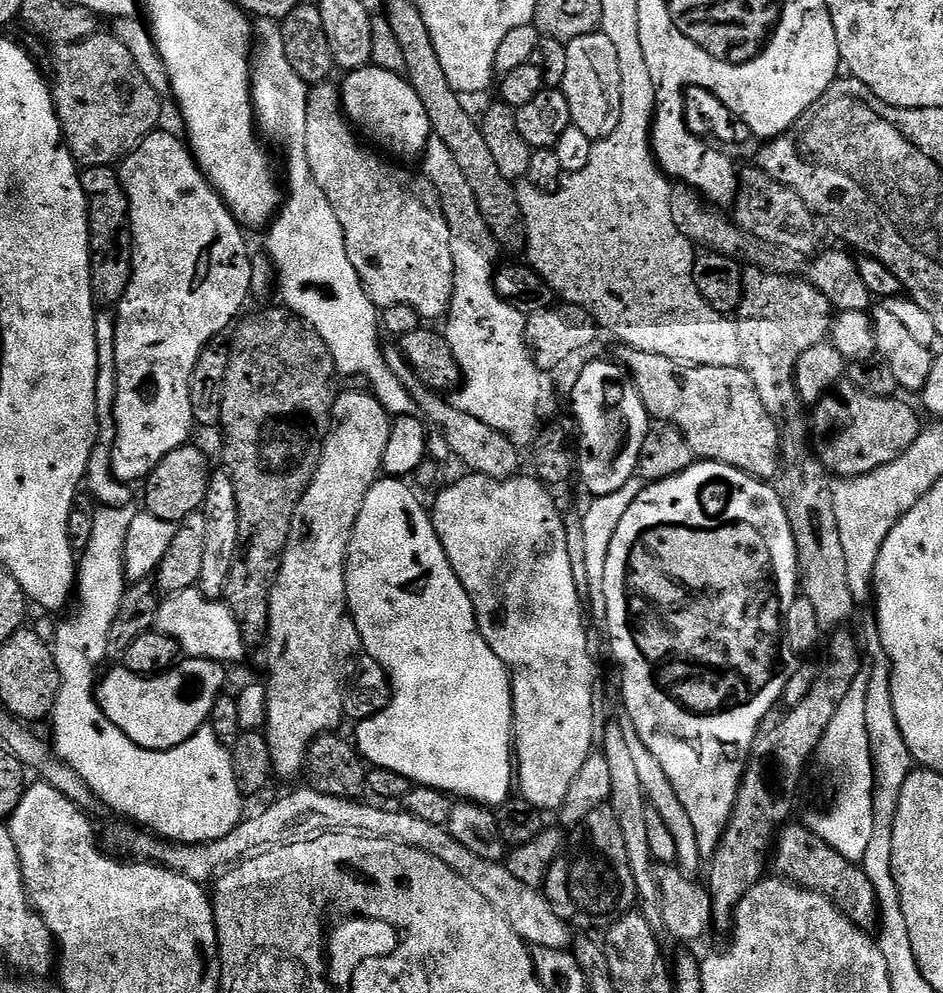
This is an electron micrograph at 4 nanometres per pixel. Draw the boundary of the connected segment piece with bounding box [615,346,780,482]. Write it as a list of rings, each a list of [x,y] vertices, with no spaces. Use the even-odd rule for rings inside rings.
[[[627,346],[617,349],[615,359],[631,376],[649,417],[660,424],[676,427],[684,435],[696,458],[734,466],[765,482],[775,481],[780,470],[780,427],[766,406],[762,406],[762,398],[758,398],[758,390],[754,390],[754,382],[748,371],[742,366],[731,368],[683,364],[674,358],[662,358],[662,354],[650,354],[646,350]]]

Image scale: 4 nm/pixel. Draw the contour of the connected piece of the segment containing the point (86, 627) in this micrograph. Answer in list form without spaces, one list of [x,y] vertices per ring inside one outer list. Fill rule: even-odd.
[[[135,503],[121,508],[99,509],[100,513],[92,520],[92,529],[88,532],[88,545],[78,556],[76,570],[76,587],[74,589],[74,608],[76,613],[68,621],[57,623],[56,639],[51,645],[52,656],[56,659],[56,669],[60,675],[60,689],[56,704],[52,708],[51,743],[55,755],[68,764],[82,782],[98,797],[105,809],[117,812],[120,816],[129,816],[133,825],[147,830],[169,842],[207,842],[226,838],[234,826],[238,826],[245,815],[245,801],[238,790],[238,782],[234,782],[234,766],[231,751],[212,732],[203,726],[188,740],[177,748],[164,751],[152,751],[139,748],[126,734],[108,721],[103,710],[97,704],[94,689],[98,676],[92,673],[96,660],[88,656],[88,636],[105,638],[110,633],[119,604],[123,600],[126,589],[124,574],[124,542],[130,524],[134,521],[138,508]]]

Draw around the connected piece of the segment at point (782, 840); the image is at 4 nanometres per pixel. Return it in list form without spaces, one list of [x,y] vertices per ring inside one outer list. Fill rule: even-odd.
[[[789,822],[780,829],[774,840],[770,864],[773,869],[776,867],[777,877],[790,884],[797,884],[799,888],[822,894],[846,919],[859,928],[872,930],[877,927],[878,909],[874,886],[870,886],[870,878],[866,878],[863,867],[842,858],[842,854],[838,854],[834,846],[818,838],[818,834],[814,834],[807,823]]]

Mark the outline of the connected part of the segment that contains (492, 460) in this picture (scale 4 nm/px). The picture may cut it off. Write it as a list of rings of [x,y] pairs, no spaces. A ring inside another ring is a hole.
[[[385,347],[383,356],[395,377],[402,382],[402,386],[409,392],[409,396],[417,403],[419,415],[431,427],[437,428],[445,436],[453,457],[456,460],[460,459],[468,467],[465,469],[469,473],[477,476],[489,476],[491,480],[508,480],[521,471],[521,449],[512,444],[506,434],[494,430],[494,426],[486,426],[486,422],[478,422],[478,418],[470,418],[470,414],[458,410],[453,403],[448,401],[447,404],[442,400],[444,398],[439,391],[428,389],[416,376],[414,369],[408,365],[399,347]]]

